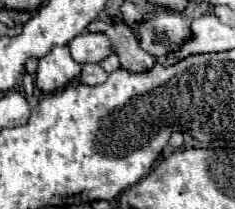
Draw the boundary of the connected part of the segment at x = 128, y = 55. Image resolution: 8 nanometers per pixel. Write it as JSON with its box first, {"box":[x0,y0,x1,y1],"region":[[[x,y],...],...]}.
{"box":[87,21,155,73],"region":[[[93,21],[87,27],[87,31],[107,31],[107,37],[111,39],[111,47],[119,55],[123,69],[127,69],[131,73],[141,73],[141,71],[147,71],[149,67],[155,65],[155,59],[149,53],[141,51],[129,25]]]}

